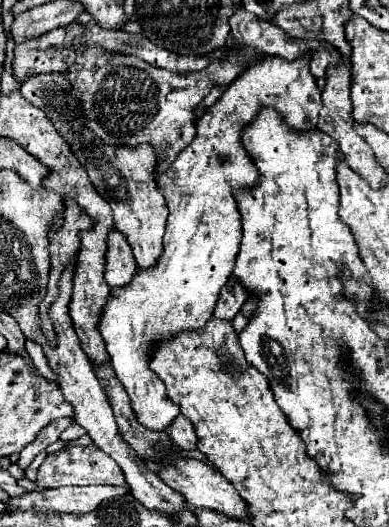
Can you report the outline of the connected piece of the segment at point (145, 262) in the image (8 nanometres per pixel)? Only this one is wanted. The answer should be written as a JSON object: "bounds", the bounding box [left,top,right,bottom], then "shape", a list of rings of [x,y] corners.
{"bounds":[21,73,167,269],"shape":[[[45,73],[27,79],[21,85],[23,97],[45,111],[49,121],[57,127],[57,131],[65,137],[65,141],[75,151],[75,157],[101,193],[101,197],[111,205],[115,229],[119,229],[127,243],[133,249],[133,257],[139,269],[151,269],[157,265],[157,259],[163,253],[163,233],[167,223],[167,201],[163,193],[157,189],[153,171],[157,165],[153,147],[105,147],[83,123],[81,123],[81,101],[69,91],[69,83],[65,83],[65,75],[61,73]]]}

